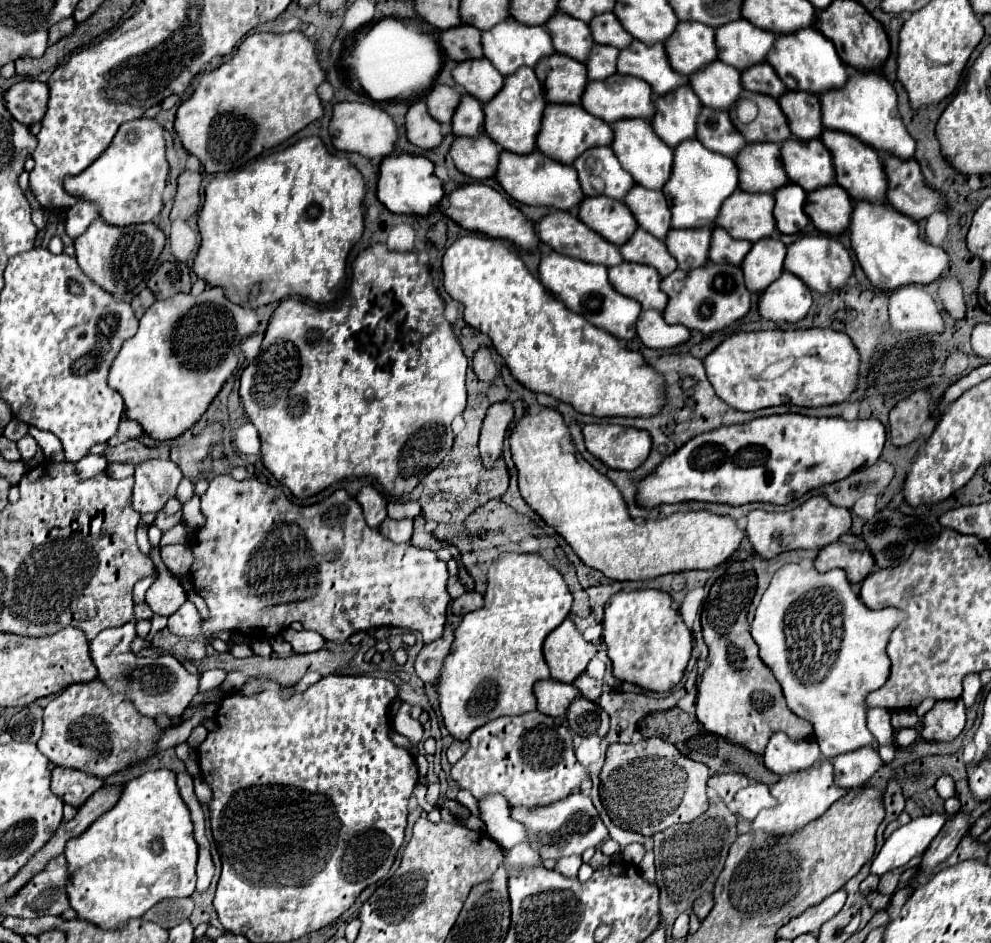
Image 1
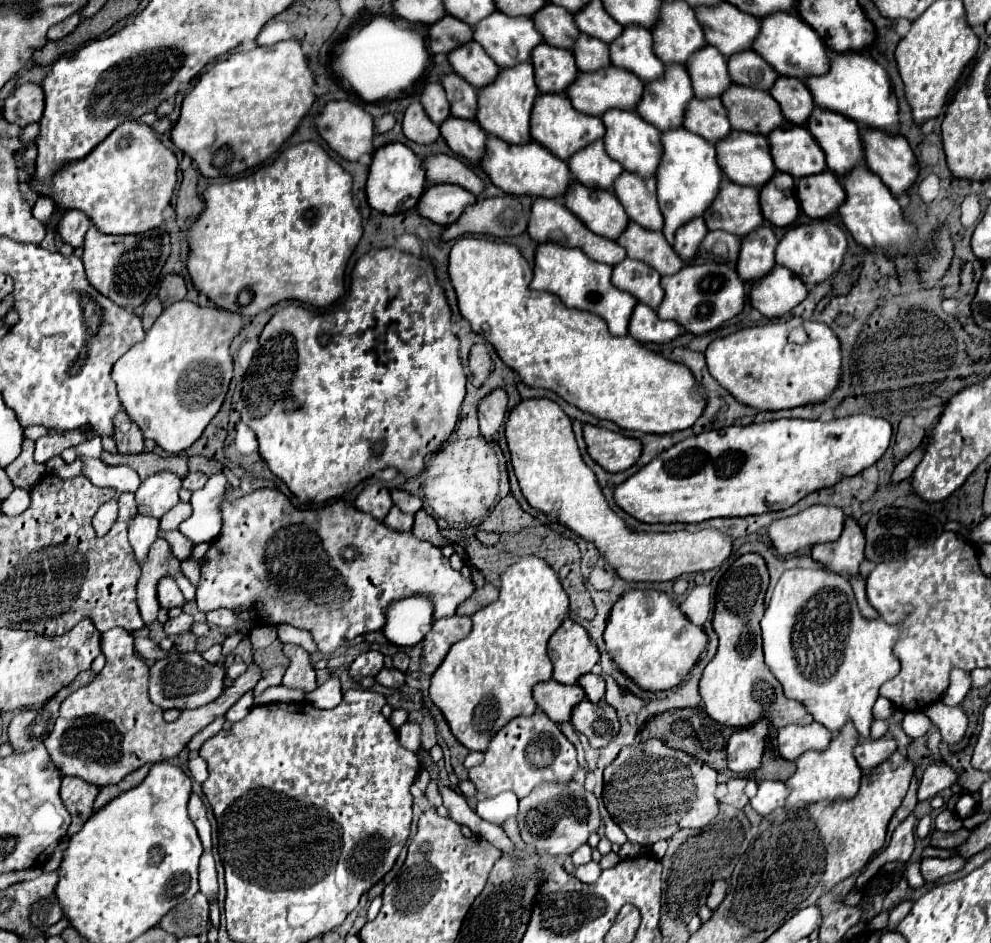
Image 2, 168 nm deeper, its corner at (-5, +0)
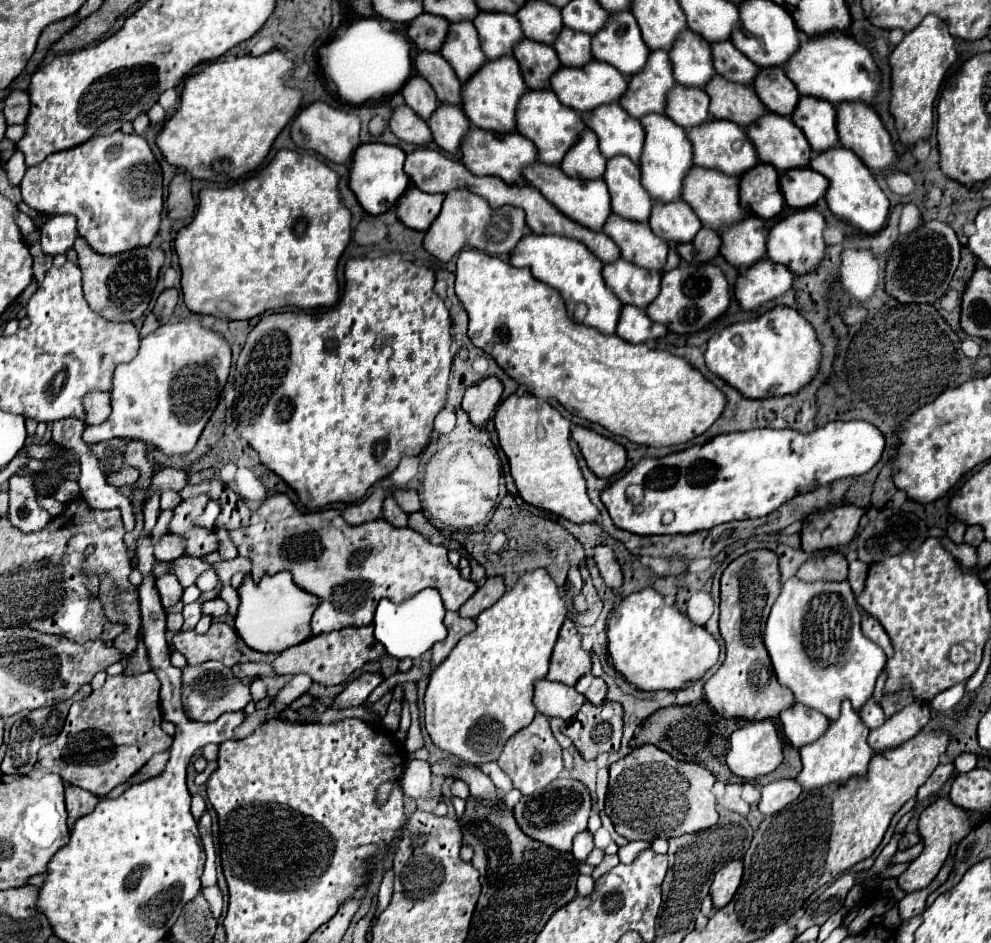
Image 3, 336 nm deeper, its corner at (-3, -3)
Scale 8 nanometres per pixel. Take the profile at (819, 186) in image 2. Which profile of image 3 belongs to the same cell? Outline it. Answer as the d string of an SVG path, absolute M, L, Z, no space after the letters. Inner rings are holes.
M815 170L805 172L783 172L781 190L785 202L795 210L805 210L817 204L829 190L829 180Z

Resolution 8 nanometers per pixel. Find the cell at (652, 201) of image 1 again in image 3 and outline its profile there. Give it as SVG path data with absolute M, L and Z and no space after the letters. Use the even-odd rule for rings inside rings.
M617 156L607 162L603 176L611 192L611 208L617 216L631 222L649 222L653 200L641 184L641 170L627 156Z

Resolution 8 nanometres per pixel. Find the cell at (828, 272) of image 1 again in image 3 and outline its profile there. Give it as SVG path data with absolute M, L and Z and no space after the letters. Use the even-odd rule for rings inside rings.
M815 208L797 210L795 214L781 218L779 222L775 222L775 226L769 232L769 256L767 258L779 264L785 264L797 276L809 274L825 258L825 250L827 250L827 244L823 238L825 228L827 228L827 222Z

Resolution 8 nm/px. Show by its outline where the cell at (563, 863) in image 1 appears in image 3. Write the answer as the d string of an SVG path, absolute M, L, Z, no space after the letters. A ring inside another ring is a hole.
M581 832L573 840L573 856L577 862L585 862L589 852L593 850L593 836L589 832Z

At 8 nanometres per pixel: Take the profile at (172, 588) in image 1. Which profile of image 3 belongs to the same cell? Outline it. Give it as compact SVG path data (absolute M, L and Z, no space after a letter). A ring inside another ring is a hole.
M163 574L161 578L157 578L155 588L157 588L159 596L161 596L163 608L171 608L173 604L177 604L181 594L183 594L183 586L179 584L175 574Z

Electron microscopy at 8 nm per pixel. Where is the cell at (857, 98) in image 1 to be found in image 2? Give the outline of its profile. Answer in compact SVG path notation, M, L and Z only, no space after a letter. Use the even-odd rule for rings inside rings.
M831 51L831 73L827 73L827 77L811 77L805 85L811 89L815 105L841 113L861 127L871 125L875 129L897 133L897 99L887 71L871 55L851 51L833 57Z

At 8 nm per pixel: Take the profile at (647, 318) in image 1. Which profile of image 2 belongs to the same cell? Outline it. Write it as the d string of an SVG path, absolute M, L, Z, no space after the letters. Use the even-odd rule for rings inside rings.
M637 303L629 335L641 343L669 343L679 335L679 325L675 321L661 321L651 307Z

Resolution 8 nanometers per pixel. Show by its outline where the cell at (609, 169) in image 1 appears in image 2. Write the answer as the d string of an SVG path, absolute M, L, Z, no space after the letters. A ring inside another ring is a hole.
M593 141L587 145L587 149L575 153L567 165L579 183L599 189L611 189L613 181L623 171L623 167L605 153L603 141Z

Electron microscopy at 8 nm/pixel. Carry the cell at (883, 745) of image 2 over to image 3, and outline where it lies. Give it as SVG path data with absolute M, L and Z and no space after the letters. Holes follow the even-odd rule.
M909 704L895 716L887 718L881 728L871 730L867 744L873 748L873 752L897 748L899 744L911 740L927 724L929 724L929 708L925 704Z

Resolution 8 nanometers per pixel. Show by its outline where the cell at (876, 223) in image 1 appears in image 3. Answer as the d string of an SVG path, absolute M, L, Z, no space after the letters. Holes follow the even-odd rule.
M841 146L841 148L835 148L833 152L825 152L825 156L815 156L813 164L809 164L809 166L813 170L821 172L825 178L829 178L831 186L829 186L829 192L825 194L825 200L827 200L831 212L839 220L847 222L857 232L869 234L869 236L883 230L887 216L889 216L889 198L879 188L871 170L865 168L865 164L861 164L861 160L853 152L849 152L847 148Z

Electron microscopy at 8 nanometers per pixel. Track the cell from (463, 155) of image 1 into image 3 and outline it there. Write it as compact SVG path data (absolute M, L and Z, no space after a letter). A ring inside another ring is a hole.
M439 104L437 112L433 112L427 124L433 132L437 146L451 154L459 154L461 142L471 130L471 122L467 120L465 112L461 108L449 108L449 104Z

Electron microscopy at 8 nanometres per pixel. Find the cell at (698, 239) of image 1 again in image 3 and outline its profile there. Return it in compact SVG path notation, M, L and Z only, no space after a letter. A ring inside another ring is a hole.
M683 200L681 204L671 204L669 208L661 208L661 204L655 204L649 226L659 238L671 244L691 242L695 234L701 230L697 214Z

